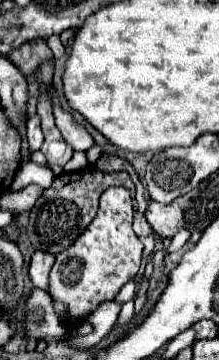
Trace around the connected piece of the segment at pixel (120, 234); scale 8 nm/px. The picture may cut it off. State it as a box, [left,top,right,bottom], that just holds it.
[50,186,142,326]

